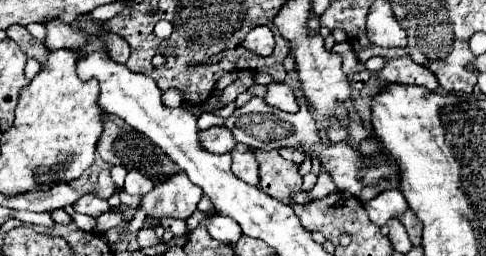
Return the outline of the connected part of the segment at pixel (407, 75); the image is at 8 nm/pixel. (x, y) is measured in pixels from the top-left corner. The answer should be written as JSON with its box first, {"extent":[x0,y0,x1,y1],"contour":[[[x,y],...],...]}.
{"extent":[377,55,439,91],"contour":[[[403,55],[399,59],[387,59],[385,67],[377,75],[379,75],[379,81],[385,85],[391,85],[391,83],[419,85],[429,91],[435,91],[439,87],[435,75],[427,67],[417,65],[409,55]]]}

